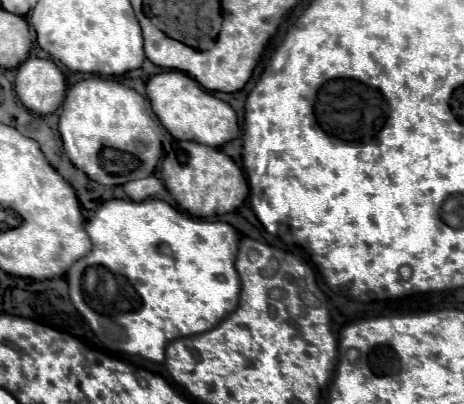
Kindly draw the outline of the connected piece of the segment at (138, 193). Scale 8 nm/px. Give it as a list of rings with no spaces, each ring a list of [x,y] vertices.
[[[152,175],[152,177],[128,181],[128,185],[122,185],[122,189],[132,201],[144,201],[148,197],[156,197],[158,193],[162,193],[164,191],[164,183],[158,177]]]

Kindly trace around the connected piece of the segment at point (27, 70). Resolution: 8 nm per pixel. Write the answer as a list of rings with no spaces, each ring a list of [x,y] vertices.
[[[28,57],[18,65],[14,89],[26,109],[38,115],[48,115],[54,113],[62,103],[66,83],[54,61]]]

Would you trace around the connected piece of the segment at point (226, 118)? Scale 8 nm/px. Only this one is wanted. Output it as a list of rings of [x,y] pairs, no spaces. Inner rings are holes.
[[[164,71],[152,75],[146,83],[146,95],[152,111],[174,139],[188,139],[210,147],[220,147],[238,135],[238,119],[234,109],[222,99],[204,91],[192,77],[180,71]]]

